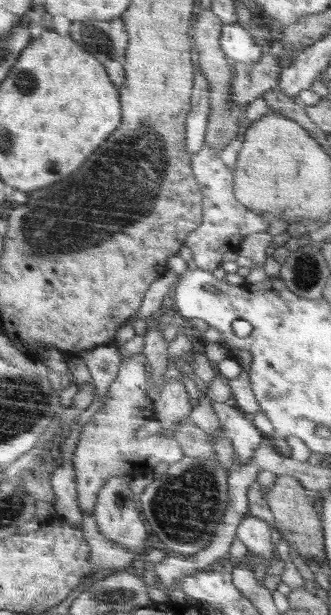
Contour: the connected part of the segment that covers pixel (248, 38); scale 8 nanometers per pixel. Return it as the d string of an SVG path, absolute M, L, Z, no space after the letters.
M238 23L222 25L221 46L231 62L257 63L263 54L254 37Z

